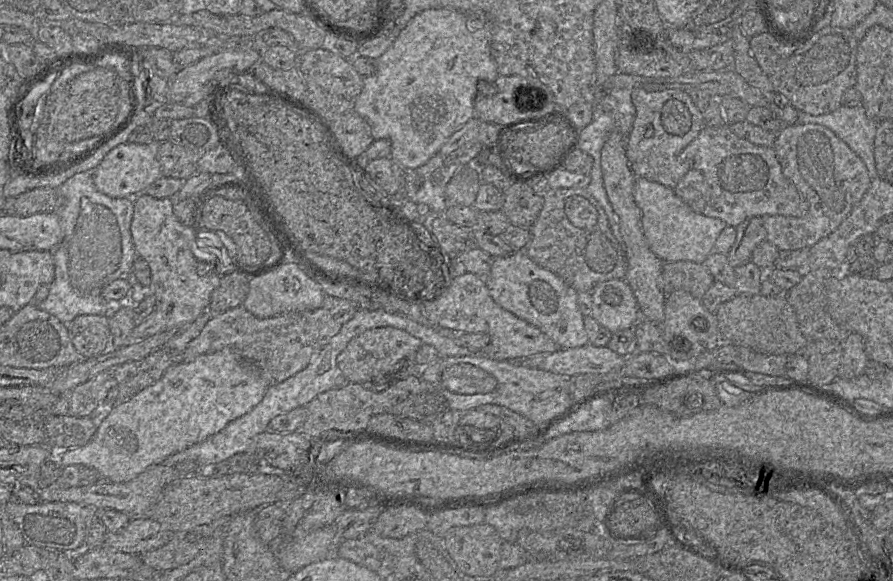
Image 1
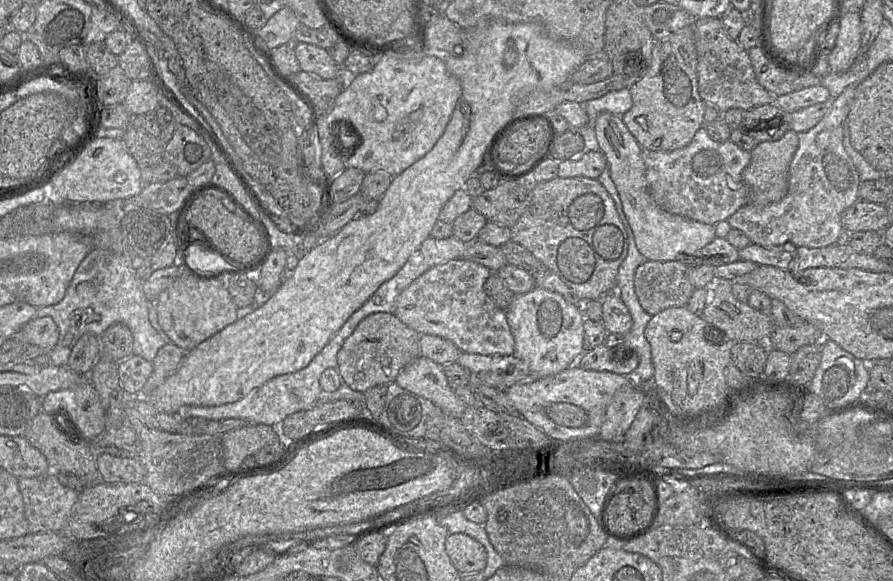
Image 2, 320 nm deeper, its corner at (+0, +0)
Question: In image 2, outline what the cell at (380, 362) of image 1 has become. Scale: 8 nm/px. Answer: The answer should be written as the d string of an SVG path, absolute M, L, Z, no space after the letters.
M374 313L363 319L337 354L337 370L353 391L366 393L378 385L396 381L400 371L421 356L421 334L409 328L394 314Z

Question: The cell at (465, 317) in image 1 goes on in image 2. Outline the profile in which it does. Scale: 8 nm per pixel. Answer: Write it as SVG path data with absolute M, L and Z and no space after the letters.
M462 258L437 265L402 291L397 300L394 315L421 335L435 335L452 341L461 352L480 355L513 355L515 341L505 311L500 309L484 291L484 283L490 274L491 271L487 267Z

